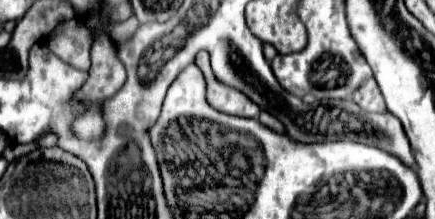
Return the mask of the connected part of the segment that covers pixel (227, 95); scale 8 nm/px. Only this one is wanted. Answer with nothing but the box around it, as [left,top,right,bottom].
[196,50,258,118]

